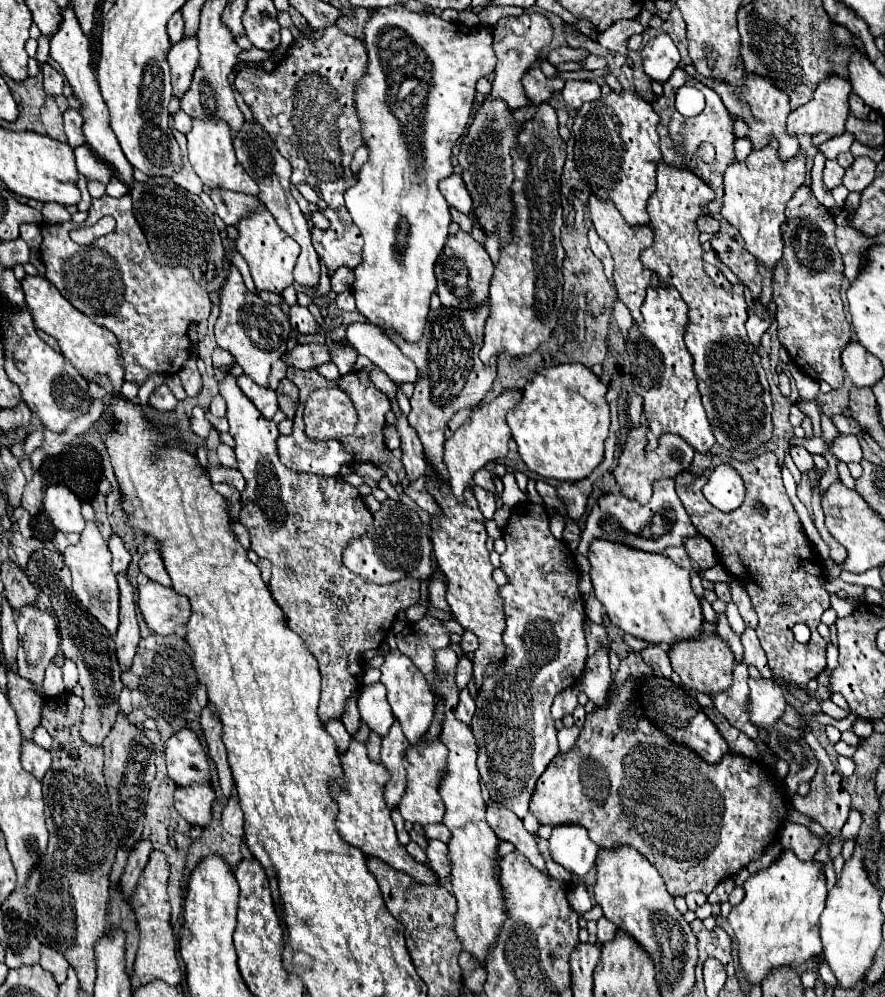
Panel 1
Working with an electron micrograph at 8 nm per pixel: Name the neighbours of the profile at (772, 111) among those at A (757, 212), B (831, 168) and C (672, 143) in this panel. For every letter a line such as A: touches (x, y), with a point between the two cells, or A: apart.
A: touches (777, 151)
B: apart
C: touches (710, 88)

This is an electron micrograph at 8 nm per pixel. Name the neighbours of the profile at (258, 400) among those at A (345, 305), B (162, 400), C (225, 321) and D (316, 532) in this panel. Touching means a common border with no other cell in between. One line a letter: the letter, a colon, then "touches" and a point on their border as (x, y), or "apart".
A: apart
B: apart
C: touches (255, 381)
D: touches (251, 401)

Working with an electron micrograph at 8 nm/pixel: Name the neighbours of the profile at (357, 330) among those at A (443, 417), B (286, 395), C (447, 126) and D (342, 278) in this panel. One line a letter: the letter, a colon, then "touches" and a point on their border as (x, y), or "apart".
A: touches (404, 355)
B: apart
C: touches (378, 328)
D: apart

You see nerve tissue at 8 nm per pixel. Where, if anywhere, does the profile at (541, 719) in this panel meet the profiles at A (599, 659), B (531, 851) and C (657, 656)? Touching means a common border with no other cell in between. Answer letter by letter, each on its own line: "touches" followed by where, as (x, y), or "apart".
A: touches (582, 671)
B: touches (506, 807)
C: apart

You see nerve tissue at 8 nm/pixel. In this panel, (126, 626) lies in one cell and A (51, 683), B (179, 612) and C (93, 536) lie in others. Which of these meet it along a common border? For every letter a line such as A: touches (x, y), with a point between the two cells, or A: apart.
A: apart
B: touches (135, 599)
C: touches (118, 605)

